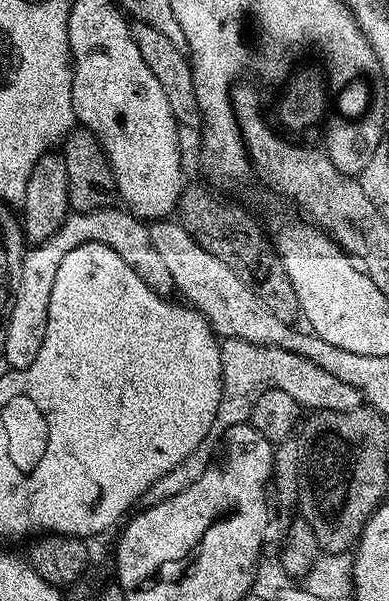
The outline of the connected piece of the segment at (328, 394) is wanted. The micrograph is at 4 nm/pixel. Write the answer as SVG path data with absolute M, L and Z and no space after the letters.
M229 337L220 344L219 350L223 360L223 394L217 407L217 419L213 419L213 427L209 427L209 435L200 443L197 451L193 451L189 459L177 463L173 471L161 475L161 479L157 479L153 487L149 487L145 498L147 505L156 505L165 499L173 499L173 495L181 495L181 491L193 487L193 483L197 483L197 479L201 479L201 475L212 464L211 448L214 447L215 440L217 445L220 439L226 438L229 427L244 424L250 418L257 399L261 399L265 391L270 389L285 391L285 395L293 395L293 399L297 399L297 403L307 411L328 409L331 412L344 412L364 404L363 396L359 394L357 387L341 383L337 375L329 375L329 371L317 367L317 363L288 349L258 345Z

